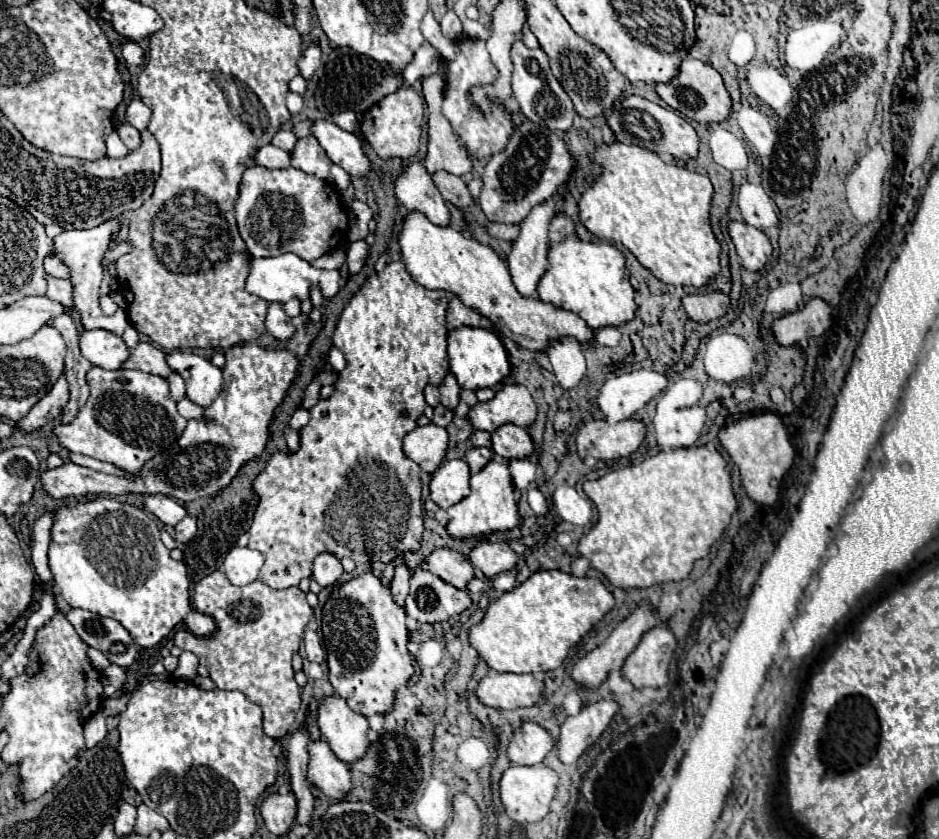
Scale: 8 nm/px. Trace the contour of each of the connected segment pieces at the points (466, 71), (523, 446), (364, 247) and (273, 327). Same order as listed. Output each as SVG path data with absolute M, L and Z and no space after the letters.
M465 37L455 43L455 59L447 61L447 83L445 83L445 101L443 101L443 117L451 123L453 133L459 137L459 141L467 147L467 153L473 161L489 159L505 149L505 143L513 137L513 131L517 131L517 125L513 123L511 111L503 103L493 103L489 111L483 111L469 99L469 91L477 85L489 85L497 79L497 67L493 67L493 61L489 59L489 51L485 41Z
M505 423L491 433L493 451L505 459L521 459L533 453L533 443L525 427Z
M355 241L349 245L347 249L347 267L349 267L349 275L357 275L365 263L369 255L369 245L365 241Z
M283 303L269 305L265 327L267 327L267 333L273 335L275 339L289 339L295 333L295 327L291 323L291 317L283 309Z

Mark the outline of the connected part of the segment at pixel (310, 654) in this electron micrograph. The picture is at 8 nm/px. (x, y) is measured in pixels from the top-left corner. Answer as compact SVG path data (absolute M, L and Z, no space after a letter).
M305 631L305 653L309 661L323 663L326 660L326 650L324 649L322 639L315 631Z

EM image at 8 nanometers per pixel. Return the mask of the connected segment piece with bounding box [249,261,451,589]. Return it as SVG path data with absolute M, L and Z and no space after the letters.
M391 261L385 265L385 269L381 273L373 273L371 277L367 277L367 281L361 285L361 289L353 295L353 299L347 303L347 307L341 313L341 319L337 323L335 335L333 335L333 343L335 347L345 355L347 359L347 367L339 373L339 383L335 385L335 393L329 399L319 399L319 403L311 409L311 421L307 427L303 427L301 431L301 449L297 453L275 453L267 467L257 475L257 479L253 481L253 491L259 495L259 507L253 515L253 523L249 529L249 547L257 549L263 553L265 563L261 567L259 573L259 581L263 581L265 585L269 585L271 589L287 589L293 585L299 585L301 579L311 577L311 565L315 555L319 555L321 551L331 551L333 555L341 557L353 557L355 563L371 563L371 561L381 561L381 563L389 563L395 561L397 557L401 557L405 551L417 551L419 549L419 539L423 533L423 505L421 505L421 467L411 461L401 445L403 445L403 437L413 431L417 427L417 417L423 415L425 409L425 397L423 397L423 389L425 385L439 385L447 371L449 371L449 355L447 355L447 323L445 323L445 313L447 313L447 303L451 299L451 293L447 291L429 291L421 285L417 285L405 265L401 261Z

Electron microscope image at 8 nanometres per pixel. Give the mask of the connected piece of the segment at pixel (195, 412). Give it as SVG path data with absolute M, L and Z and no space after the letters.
M187 397L177 403L177 409L179 409L179 413L181 413L185 419L201 419L201 417L203 417L203 407L191 403Z

